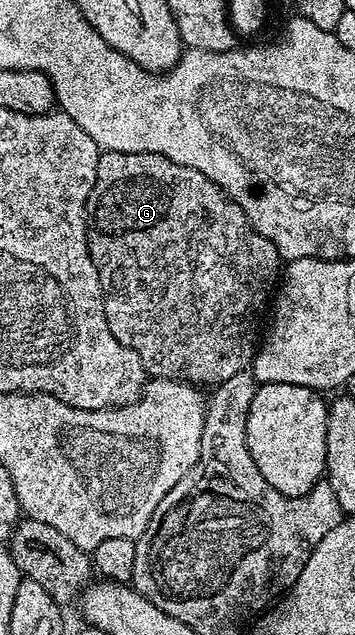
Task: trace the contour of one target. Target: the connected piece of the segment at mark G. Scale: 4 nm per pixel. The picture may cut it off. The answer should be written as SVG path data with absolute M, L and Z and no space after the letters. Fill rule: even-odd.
M101 151L100 157L98 158L98 174L94 182L94 190L90 190L90 198L88 199L88 249L90 250L90 258L98 270L98 282L102 282L104 309L106 310L106 322L110 326L110 334L114 334L114 338L118 338L118 342L122 346L126 346L140 355L142 358L142 366L149 377L157 380L184 380L187 384L194 384L197 386L205 386L204 384L208 384L207 386L215 386L222 382L226 382L226 378L234 378L234 374L245 371L245 369L251 365L253 358L256 357L258 345L262 340L262 324L260 328L260 319L263 318L264 311L266 311L267 308L269 311L270 297L277 287L278 277L282 272L282 261L278 254L278 250L274 246L274 242L270 242L270 238L266 238L262 235L261 232L252 225L250 218L246 218L242 206L235 204L217 184L210 182L210 178L206 178L206 174L202 174L190 166L182 166L178 162L170 162L170 158L166 158L162 154L154 154L153 152Z

